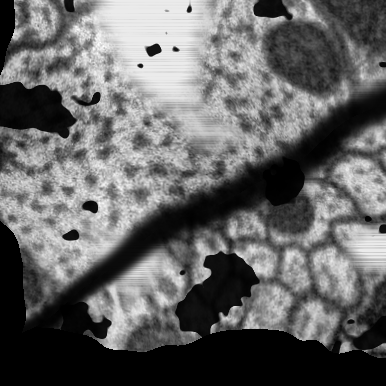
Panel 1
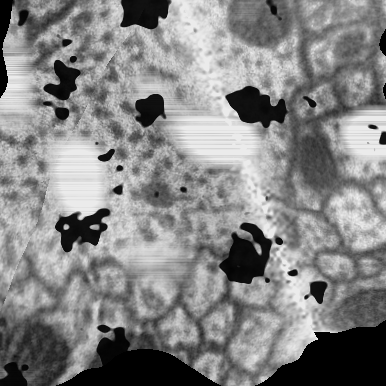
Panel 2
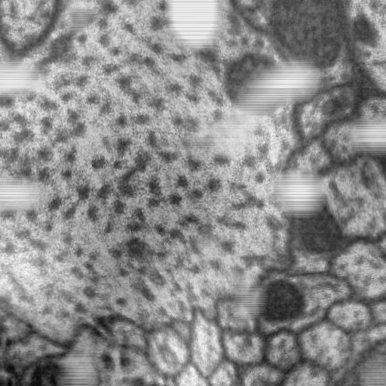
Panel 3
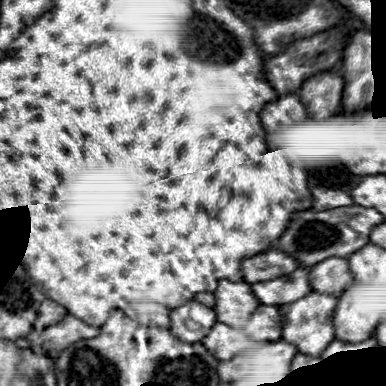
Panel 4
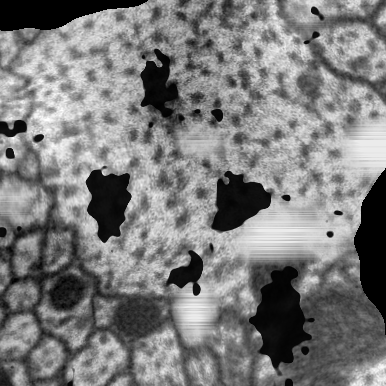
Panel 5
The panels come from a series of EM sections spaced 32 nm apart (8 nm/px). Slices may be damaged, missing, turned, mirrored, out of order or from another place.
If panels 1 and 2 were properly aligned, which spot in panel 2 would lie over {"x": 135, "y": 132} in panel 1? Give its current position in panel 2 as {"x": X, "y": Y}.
{"x": 125, "y": 98}

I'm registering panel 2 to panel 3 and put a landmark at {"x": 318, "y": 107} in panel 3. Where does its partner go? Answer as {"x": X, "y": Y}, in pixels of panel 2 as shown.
{"x": 329, "y": 45}

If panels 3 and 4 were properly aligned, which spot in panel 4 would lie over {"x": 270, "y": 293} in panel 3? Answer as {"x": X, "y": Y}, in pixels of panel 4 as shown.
{"x": 303, "y": 231}

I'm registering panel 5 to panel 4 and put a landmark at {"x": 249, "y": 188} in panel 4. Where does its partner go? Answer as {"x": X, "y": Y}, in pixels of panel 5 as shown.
{"x": 124, "y": 246}

